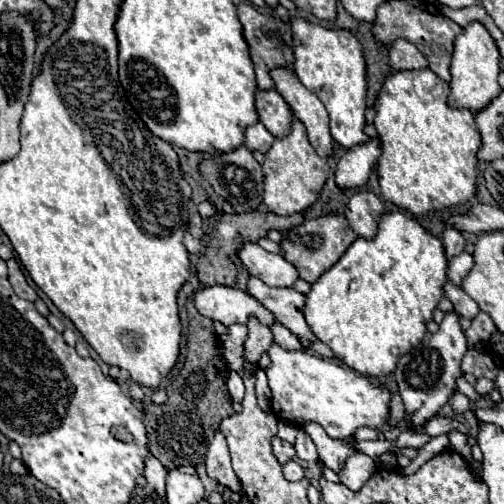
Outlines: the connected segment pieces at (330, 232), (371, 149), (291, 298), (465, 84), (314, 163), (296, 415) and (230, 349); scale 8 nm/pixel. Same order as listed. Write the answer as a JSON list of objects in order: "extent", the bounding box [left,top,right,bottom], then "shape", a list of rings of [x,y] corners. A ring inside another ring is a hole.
[{"extent":[281,216,357,284],"shape":[[[319,216],[315,220],[291,228],[289,234],[283,238],[281,246],[285,250],[285,258],[297,268],[299,278],[313,284],[323,272],[327,272],[343,256],[343,252],[353,244],[355,238],[357,236],[351,230],[345,216]],[[347,232],[349,232],[349,244],[347,244]]]},{"extent":[335,138,381,190],"shape":[[[371,138],[365,144],[349,148],[337,162],[335,184],[341,190],[355,190],[369,182],[369,176],[381,156],[379,138]]]},{"extent":[247,278,315,346],"shape":[[[249,278],[247,282],[247,292],[255,296],[265,308],[269,308],[279,324],[289,328],[303,346],[309,346],[309,342],[315,340],[313,332],[309,330],[305,316],[303,316],[303,306],[305,306],[305,296],[299,294],[293,288],[273,288],[261,282],[259,278]]]},{"extent":[447,22,501,114],"shape":[[[473,22],[469,24],[463,34],[455,40],[455,52],[451,60],[451,92],[447,98],[447,104],[451,108],[467,108],[473,114],[483,110],[495,96],[499,96],[501,86],[497,82],[499,76],[499,50],[495,46],[495,40],[485,30],[483,24]]]},{"extent":[263,120,329,216],"shape":[[[293,120],[291,132],[285,138],[277,138],[271,150],[265,154],[263,174],[265,174],[265,194],[263,194],[265,206],[279,216],[291,216],[297,212],[307,212],[317,202],[321,188],[329,178],[329,164],[327,160],[319,158],[315,148],[309,144],[305,126],[299,120]]]},{"extent":[267,344,391,438],"shape":[[[271,344],[271,348],[267,350],[267,354],[271,356],[271,368],[267,368],[267,378],[269,378],[269,388],[273,392],[273,414],[279,420],[285,420],[293,426],[303,426],[307,422],[317,422],[323,426],[323,430],[327,432],[327,436],[331,438],[349,438],[355,434],[357,428],[381,428],[389,416],[389,400],[391,400],[391,392],[387,388],[387,384],[373,384],[367,376],[359,376],[355,370],[337,364],[335,360],[327,360],[327,358],[319,358],[313,356],[305,350],[297,350],[297,352],[287,352],[277,344]]]},{"extent":[219,324,247,372],"shape":[[[231,324],[229,332],[219,336],[219,342],[223,346],[223,356],[229,362],[229,368],[239,372],[243,368],[243,342],[247,338],[247,326],[243,324]]]}]

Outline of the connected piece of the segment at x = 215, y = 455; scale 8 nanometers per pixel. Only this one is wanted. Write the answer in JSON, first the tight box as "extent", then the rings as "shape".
{"extent":[205,432,241,492],"shape":[[[217,432],[213,442],[209,444],[205,466],[207,466],[207,476],[209,478],[213,478],[219,484],[231,488],[233,492],[241,492],[241,482],[239,482],[239,478],[235,476],[235,472],[231,468],[227,442],[225,442],[225,436],[221,432]]]}

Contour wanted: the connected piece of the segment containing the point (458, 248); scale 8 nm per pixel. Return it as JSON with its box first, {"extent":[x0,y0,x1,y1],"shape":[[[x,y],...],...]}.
{"extent":[441,230,465,260],"shape":[[[445,230],[441,236],[441,242],[445,248],[447,260],[453,260],[457,254],[461,254],[465,250],[465,240],[463,240],[461,232],[457,232],[457,230]]]}

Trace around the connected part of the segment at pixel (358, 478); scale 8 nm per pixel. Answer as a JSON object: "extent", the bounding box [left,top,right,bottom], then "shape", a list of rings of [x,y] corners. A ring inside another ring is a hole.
{"extent":[339,452,375,490],"shape":[[[353,452],[353,456],[347,460],[345,468],[339,474],[341,484],[345,484],[349,490],[359,490],[373,474],[375,474],[375,460],[361,454],[361,452]]]}

